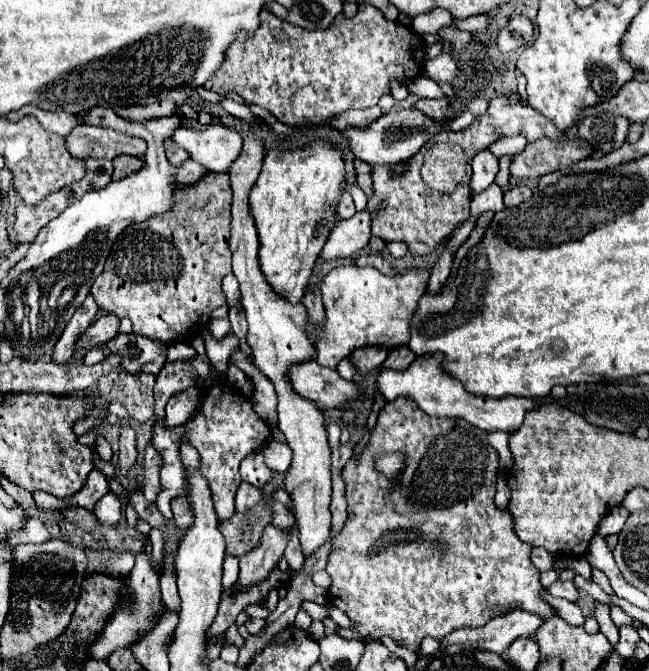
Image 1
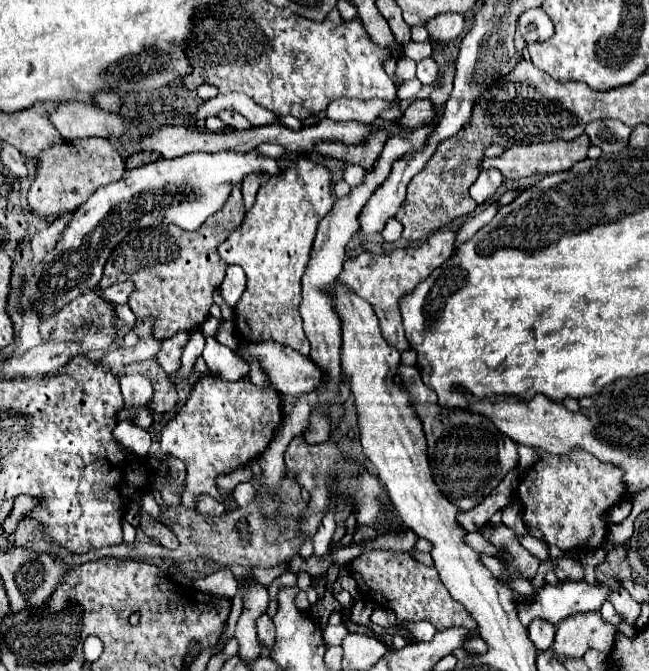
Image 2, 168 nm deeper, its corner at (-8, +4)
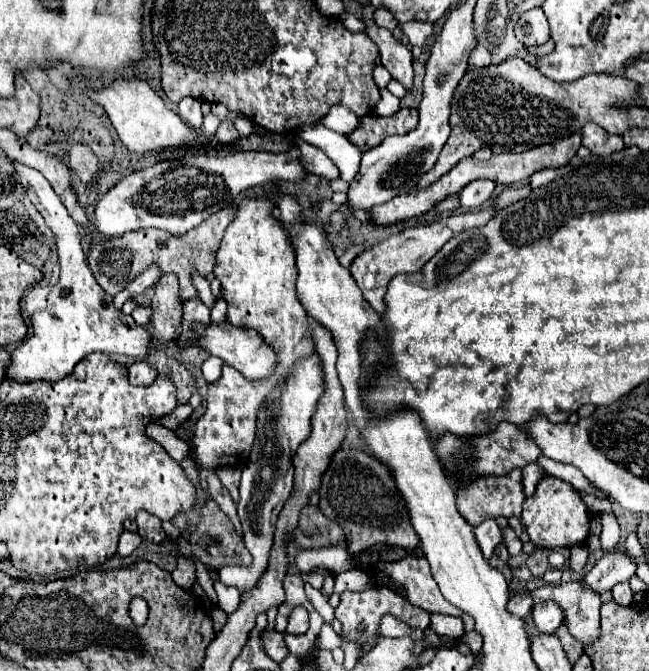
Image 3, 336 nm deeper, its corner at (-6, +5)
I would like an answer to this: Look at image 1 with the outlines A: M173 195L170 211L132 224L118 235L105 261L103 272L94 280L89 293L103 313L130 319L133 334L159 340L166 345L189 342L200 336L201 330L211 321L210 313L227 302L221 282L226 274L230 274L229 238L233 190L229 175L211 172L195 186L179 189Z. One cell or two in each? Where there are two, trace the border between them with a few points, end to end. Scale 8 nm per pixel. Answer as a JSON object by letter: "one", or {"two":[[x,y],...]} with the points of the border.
{"A":"one"}

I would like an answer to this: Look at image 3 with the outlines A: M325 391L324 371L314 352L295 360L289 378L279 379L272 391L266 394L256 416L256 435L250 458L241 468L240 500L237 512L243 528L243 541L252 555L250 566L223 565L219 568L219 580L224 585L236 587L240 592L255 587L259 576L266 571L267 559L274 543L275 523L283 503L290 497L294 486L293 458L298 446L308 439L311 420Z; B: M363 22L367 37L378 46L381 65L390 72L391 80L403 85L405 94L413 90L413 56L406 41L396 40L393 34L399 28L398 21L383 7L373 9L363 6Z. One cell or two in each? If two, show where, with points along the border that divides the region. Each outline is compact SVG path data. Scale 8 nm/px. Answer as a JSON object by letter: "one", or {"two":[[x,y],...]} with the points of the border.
{"A":"one","B":{"two":[[374,9],[372,14],[373,22],[378,27],[382,26],[393,33]]}}

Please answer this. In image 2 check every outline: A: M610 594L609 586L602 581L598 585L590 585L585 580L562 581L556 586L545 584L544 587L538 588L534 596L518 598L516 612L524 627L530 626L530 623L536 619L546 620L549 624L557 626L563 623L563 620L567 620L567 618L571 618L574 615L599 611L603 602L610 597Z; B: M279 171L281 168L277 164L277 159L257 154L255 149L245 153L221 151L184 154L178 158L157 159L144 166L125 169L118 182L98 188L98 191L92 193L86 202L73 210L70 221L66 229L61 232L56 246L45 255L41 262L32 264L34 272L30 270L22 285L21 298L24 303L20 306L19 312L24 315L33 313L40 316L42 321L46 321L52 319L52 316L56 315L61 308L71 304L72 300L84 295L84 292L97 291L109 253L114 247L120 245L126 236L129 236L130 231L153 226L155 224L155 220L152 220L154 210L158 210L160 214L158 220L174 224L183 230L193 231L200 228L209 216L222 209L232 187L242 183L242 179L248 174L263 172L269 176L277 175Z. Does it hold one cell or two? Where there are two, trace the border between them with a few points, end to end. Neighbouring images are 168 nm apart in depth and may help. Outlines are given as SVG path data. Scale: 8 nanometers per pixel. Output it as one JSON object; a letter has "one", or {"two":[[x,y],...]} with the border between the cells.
{"A":"one","B":"one"}

